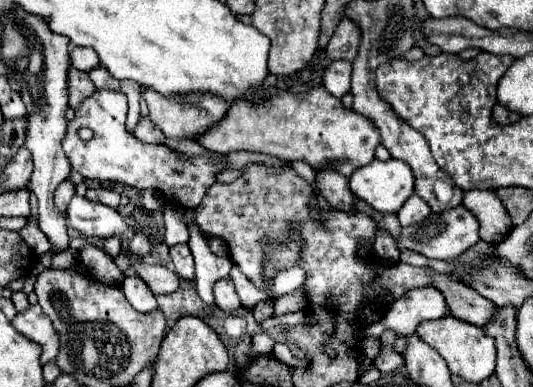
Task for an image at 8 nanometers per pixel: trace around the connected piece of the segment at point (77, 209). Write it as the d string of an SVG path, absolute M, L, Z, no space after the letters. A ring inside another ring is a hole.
M73 196L67 208L69 226L87 238L109 238L127 232L123 216L105 204L95 204L83 196Z

